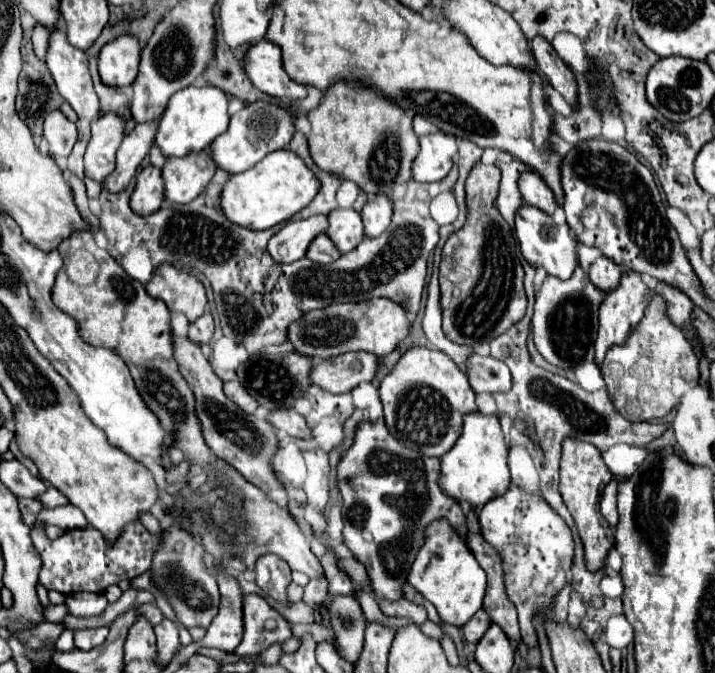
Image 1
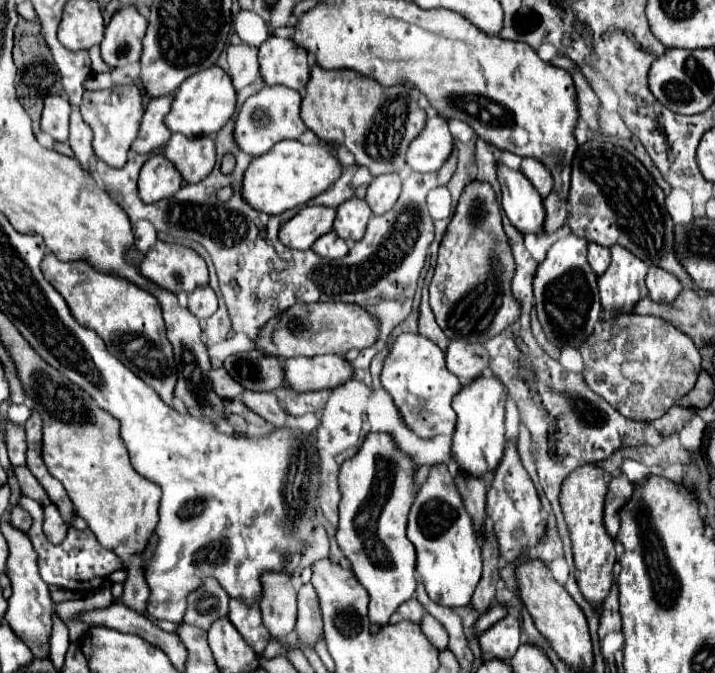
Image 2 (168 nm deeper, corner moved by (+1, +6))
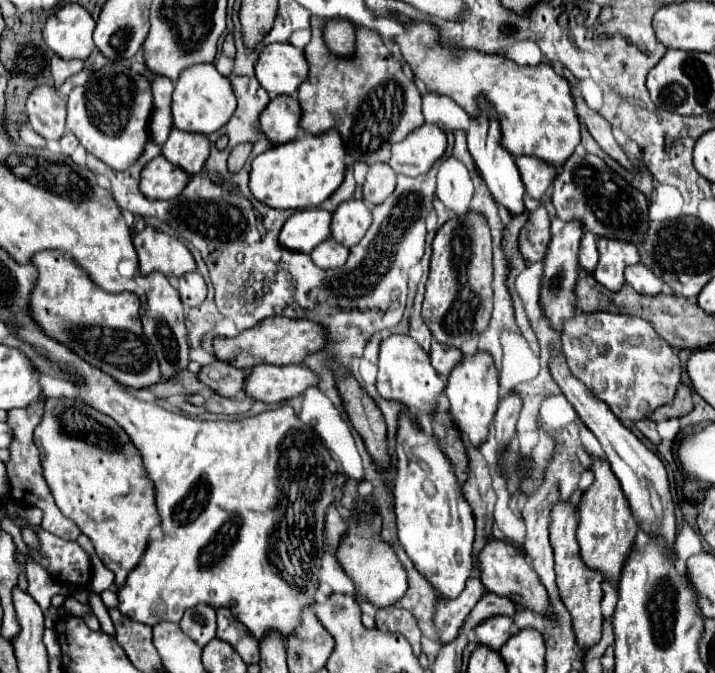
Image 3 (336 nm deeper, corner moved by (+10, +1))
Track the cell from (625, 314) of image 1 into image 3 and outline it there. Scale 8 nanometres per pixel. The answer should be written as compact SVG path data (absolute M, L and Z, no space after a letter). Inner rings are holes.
M597 239L599 263L593 271L593 277L599 285L607 287L613 293L619 293L625 285L623 271L627 265L639 263L639 251L629 241L613 241L613 239Z

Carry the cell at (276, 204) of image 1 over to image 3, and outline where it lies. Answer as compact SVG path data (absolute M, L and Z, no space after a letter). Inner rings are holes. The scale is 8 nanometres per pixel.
M333 129L323 135L307 135L301 141L289 141L287 145L275 145L253 159L249 191L257 201L273 209L319 207L329 195L333 195L345 177L343 157L343 141Z

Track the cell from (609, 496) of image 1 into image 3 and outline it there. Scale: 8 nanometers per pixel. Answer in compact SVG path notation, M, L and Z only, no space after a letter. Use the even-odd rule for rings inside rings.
M591 457L589 469L595 473L595 481L583 493L583 499L579 505L577 541L581 547L583 561L587 565L591 565L591 569L599 569L605 575L605 579L615 577L615 581L617 581L621 575L623 561L627 559L627 553L631 551L631 545L633 545L635 535L639 531L639 523L633 517L631 507L627 503L627 497L621 491L621 483L617 481L609 463L601 463L599 459Z

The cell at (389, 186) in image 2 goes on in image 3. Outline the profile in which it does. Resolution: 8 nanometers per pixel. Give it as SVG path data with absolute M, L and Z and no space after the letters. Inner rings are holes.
M371 165L367 171L367 179L363 183L363 199L381 205L395 189L395 171L385 165Z

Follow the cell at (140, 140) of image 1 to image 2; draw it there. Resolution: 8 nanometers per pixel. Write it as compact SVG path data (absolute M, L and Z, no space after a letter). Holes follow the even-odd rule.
M162 96L158 100L148 102L146 114L140 124L138 138L132 144L132 150L136 154L150 154L152 150L164 146L170 140L172 132L166 128L164 116L166 116L166 112L170 112L172 100L174 100L174 96Z

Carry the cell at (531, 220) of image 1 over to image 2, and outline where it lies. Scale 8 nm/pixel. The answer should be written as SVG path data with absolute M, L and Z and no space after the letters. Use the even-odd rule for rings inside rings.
M498 162L496 174L502 190L502 208L510 222L524 234L526 232L542 234L546 212L542 196L534 192L530 180L526 180L526 176L522 176L520 170L512 170L502 162Z

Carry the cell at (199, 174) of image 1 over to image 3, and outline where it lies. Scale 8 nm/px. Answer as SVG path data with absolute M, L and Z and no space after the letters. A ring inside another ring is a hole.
M171 129L169 139L163 145L163 157L193 177L203 169L205 159L209 157L209 139L197 137L197 133Z

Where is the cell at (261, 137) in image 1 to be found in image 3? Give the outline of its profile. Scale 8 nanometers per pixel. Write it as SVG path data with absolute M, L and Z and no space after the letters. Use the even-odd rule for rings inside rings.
M277 95L259 115L259 129L271 145L283 145L295 139L299 129L299 101L289 95Z

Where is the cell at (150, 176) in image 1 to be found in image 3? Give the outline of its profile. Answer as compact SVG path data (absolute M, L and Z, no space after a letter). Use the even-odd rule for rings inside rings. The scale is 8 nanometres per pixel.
M159 155L143 167L139 189L147 199L175 199L187 179L187 173L181 173L181 169Z

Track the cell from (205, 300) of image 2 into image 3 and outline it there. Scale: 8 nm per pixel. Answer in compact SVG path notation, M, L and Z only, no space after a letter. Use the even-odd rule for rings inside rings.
M193 271L193 273L187 273L185 277L181 277L179 279L179 295L187 309L199 307L207 295L207 285L205 285L201 273Z

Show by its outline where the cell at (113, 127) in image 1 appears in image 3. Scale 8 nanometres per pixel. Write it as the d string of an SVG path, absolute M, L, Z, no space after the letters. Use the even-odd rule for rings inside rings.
M105 65L83 85L69 93L67 129L79 139L87 153L95 155L115 171L123 171L143 153L147 123L151 117L151 85L125 65Z

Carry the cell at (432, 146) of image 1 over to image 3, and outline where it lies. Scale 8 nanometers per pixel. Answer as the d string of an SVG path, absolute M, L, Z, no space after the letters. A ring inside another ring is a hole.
M423 123L411 131L403 141L391 147L391 169L401 175L417 177L427 173L437 159L445 153L447 137L445 131L433 123Z

